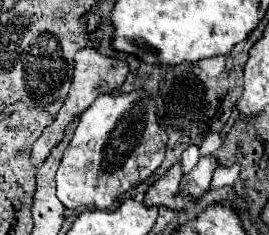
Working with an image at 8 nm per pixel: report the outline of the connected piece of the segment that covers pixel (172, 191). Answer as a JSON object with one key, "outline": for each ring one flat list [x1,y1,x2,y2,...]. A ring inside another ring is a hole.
{"outline":[[177,161,161,179,157,179,149,191,145,193,145,205,165,205,171,209,183,209,185,207,185,197,179,193,179,181,183,177,183,167,181,161]]}

